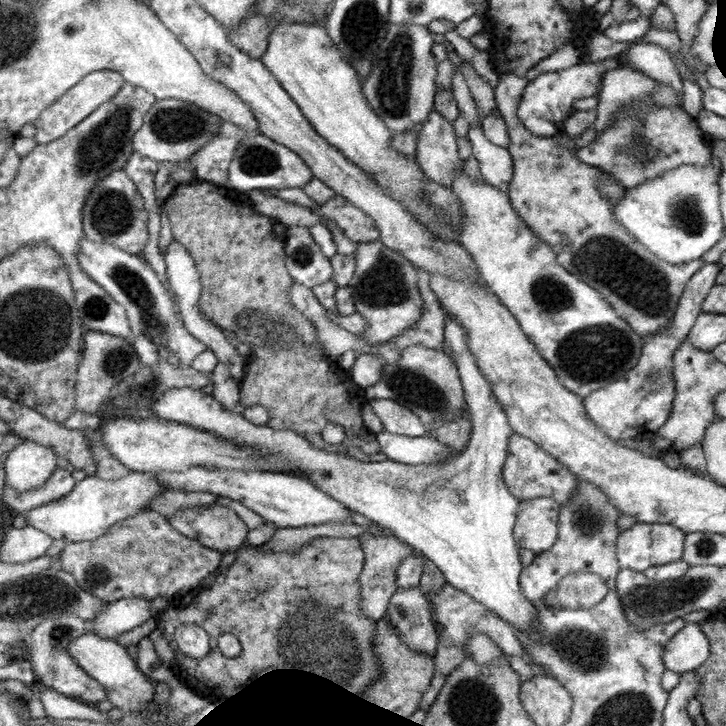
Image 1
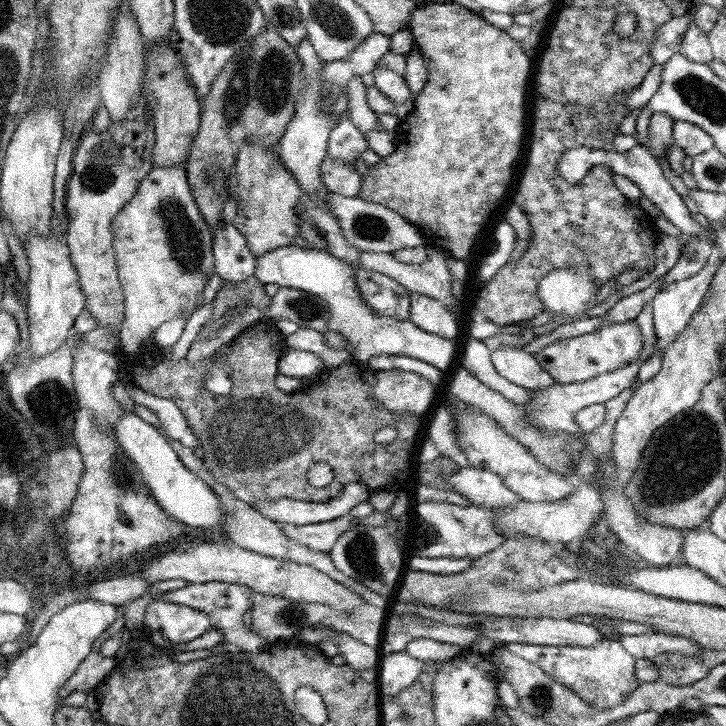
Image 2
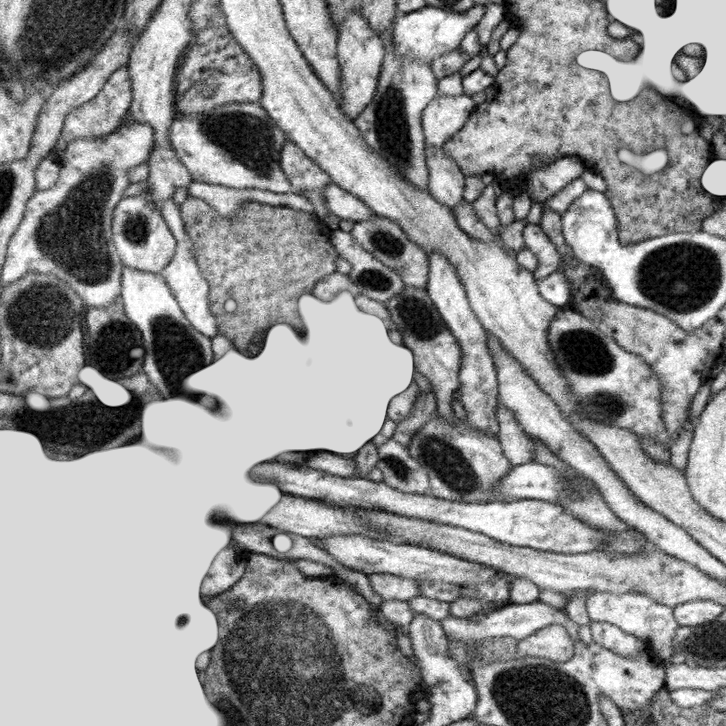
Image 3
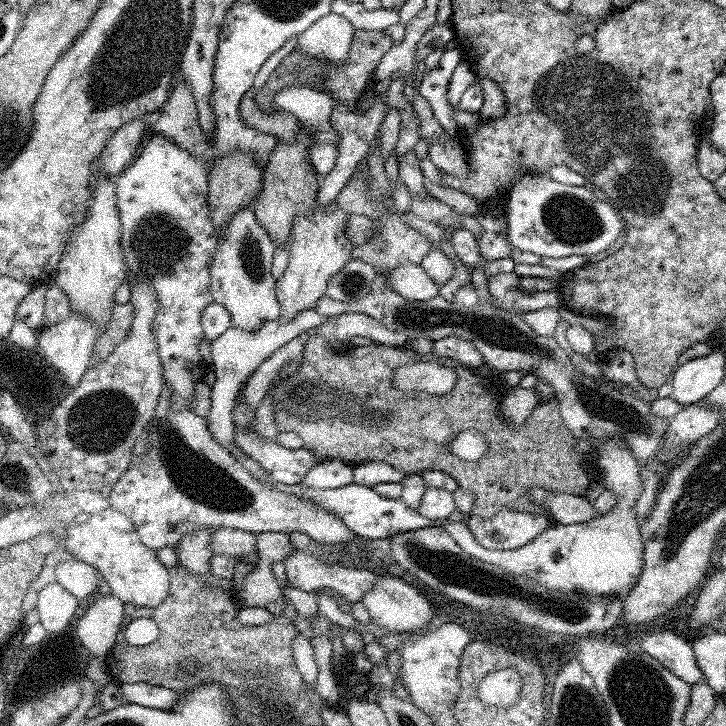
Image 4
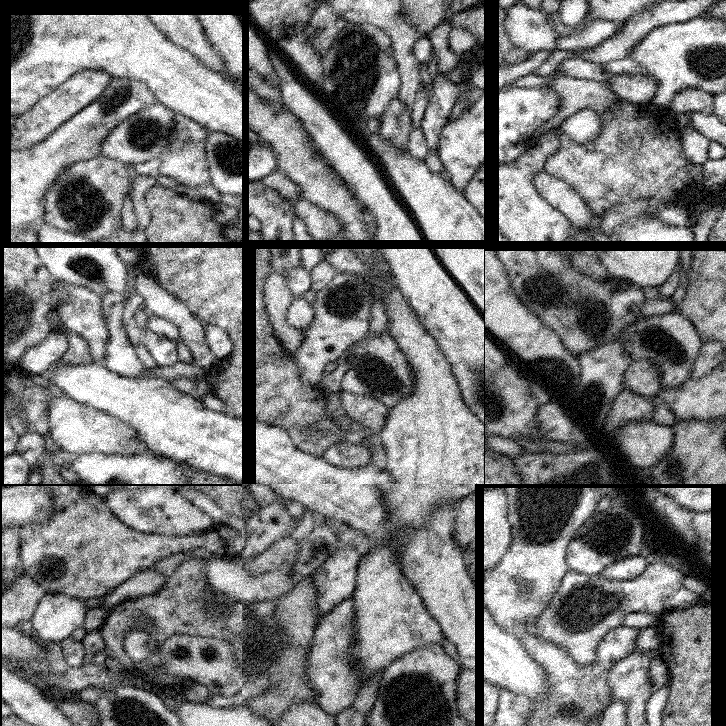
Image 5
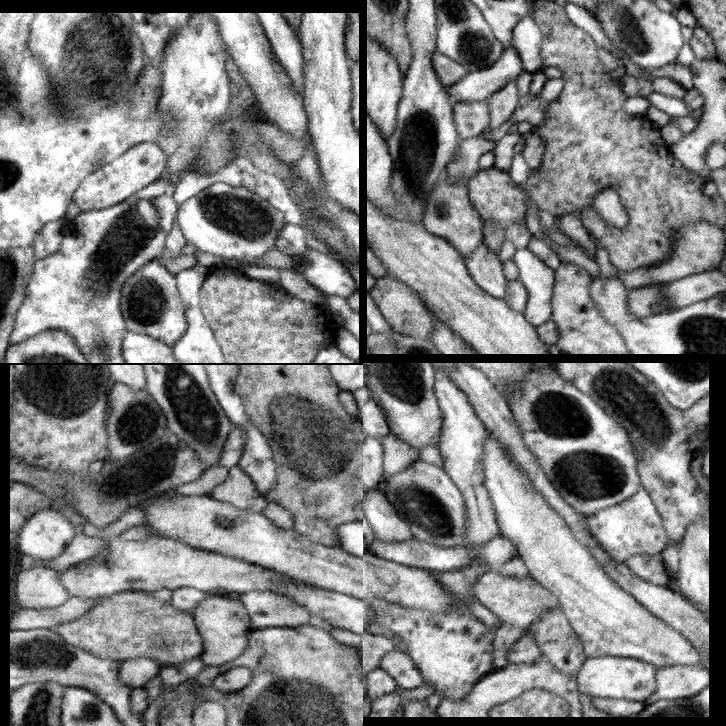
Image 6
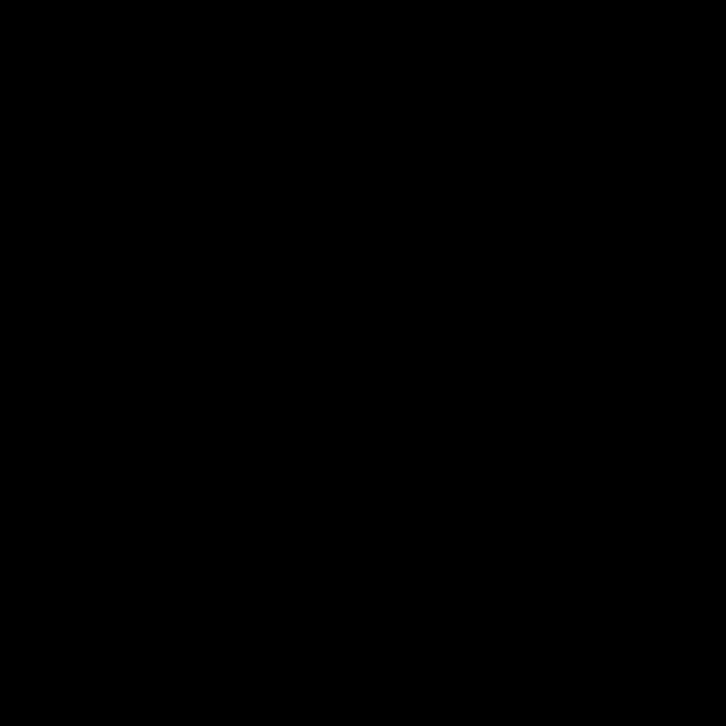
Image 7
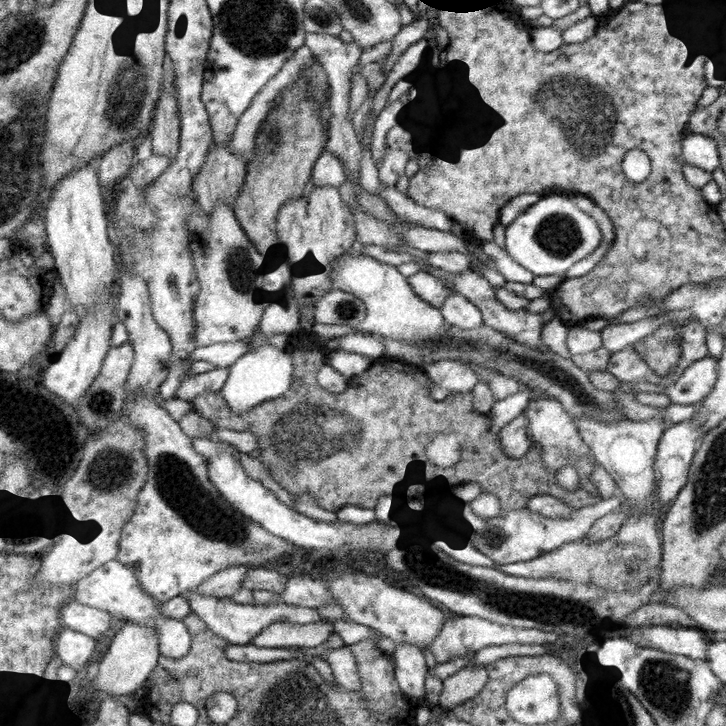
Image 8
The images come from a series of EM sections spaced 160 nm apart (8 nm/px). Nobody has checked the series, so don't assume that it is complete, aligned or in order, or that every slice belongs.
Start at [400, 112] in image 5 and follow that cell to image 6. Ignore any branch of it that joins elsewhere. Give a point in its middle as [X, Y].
[485, 270]

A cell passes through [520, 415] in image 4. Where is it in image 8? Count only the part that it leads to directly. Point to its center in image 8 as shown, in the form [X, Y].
[516, 443]

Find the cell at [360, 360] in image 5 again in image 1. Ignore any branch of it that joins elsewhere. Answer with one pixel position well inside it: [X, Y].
[428, 382]

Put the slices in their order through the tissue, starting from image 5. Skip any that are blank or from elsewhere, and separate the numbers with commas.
5, 1, 6, 3, 2, 8, 4

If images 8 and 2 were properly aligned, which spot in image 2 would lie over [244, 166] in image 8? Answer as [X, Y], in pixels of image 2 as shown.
[202, 161]

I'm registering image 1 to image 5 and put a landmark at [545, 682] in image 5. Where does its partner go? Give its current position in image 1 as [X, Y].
[605, 675]

